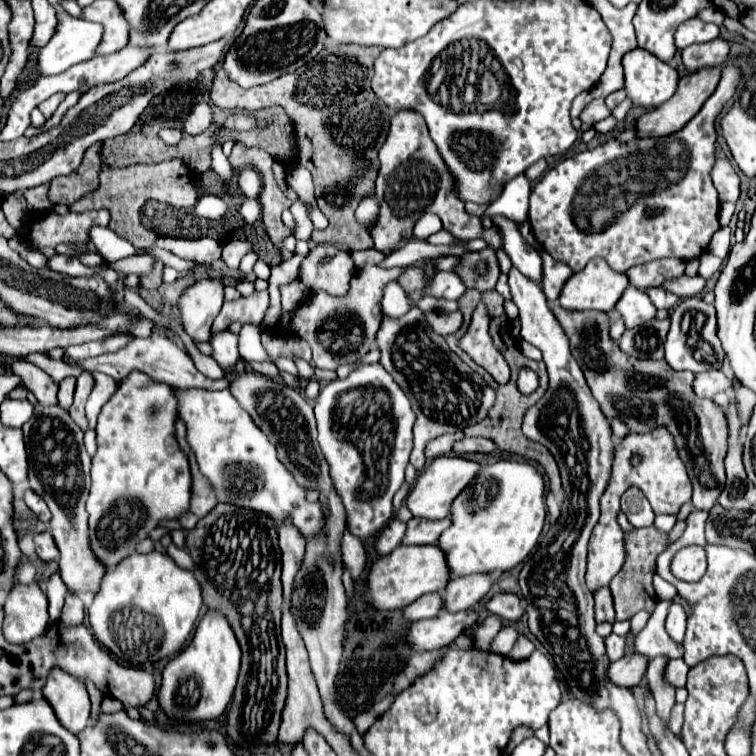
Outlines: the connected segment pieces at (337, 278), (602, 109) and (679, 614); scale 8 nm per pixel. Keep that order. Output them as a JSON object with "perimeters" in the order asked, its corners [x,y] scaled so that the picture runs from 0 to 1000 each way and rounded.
{"perimeters":[[[[418,324],[399,345],[399,374],[407,385],[431,385],[434,390],[458,390],[463,382],[468,348],[458,329],[444,324]]],[[[788,131],[788,134],[783,134],[783,136],[770,147],[767,157],[770,157],[770,163],[786,165],[786,163],[802,157],[804,152],[807,152],[807,147],[804,147],[804,142],[799,139],[799,131]]],[[[892,798],[892,800],[886,803],[878,829],[881,829],[884,840],[886,840],[886,843],[889,843],[894,851],[899,851],[899,848],[902,848],[905,835],[907,835],[907,811],[905,811],[902,800]]]]}

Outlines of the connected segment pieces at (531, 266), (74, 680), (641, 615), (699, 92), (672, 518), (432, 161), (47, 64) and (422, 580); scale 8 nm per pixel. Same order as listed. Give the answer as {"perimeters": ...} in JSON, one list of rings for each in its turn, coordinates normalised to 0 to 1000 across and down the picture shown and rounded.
{"perimeters":[[[[659,284],[651,290],[653,290],[653,298],[667,311],[667,332],[677,343],[677,351],[685,353],[685,358],[690,358],[690,364],[696,364],[698,369],[706,369],[706,374],[712,374],[712,380],[717,380],[714,335],[690,316],[690,311],[685,308],[685,298],[680,292],[675,292],[669,287],[659,287]]],[[[71,882],[56,909],[56,917],[90,967],[103,970],[114,962],[119,951],[119,922],[111,901],[79,882]]],[[[844,808],[844,811],[833,819],[833,827],[836,827],[836,837],[839,837],[839,843],[852,832],[852,827],[857,824],[857,819],[860,819],[860,811],[857,811],[857,808]]],[[[937,89],[937,91],[926,91],[921,97],[910,97],[899,104],[897,120],[892,123],[892,128],[886,128],[886,134],[876,136],[873,142],[854,147],[844,163],[841,163],[841,173],[844,181],[876,181],[876,179],[886,179],[892,173],[899,173],[929,142],[929,136],[947,120],[947,112],[952,107],[955,91],[952,89]]],[[[873,681],[865,687],[865,697],[876,705],[886,705],[892,692],[894,692],[894,681]]],[[[524,147],[519,152],[516,176],[503,197],[503,234],[497,239],[497,263],[503,266],[503,290],[489,306],[495,324],[508,337],[516,337],[537,316],[545,313],[548,295],[561,282],[582,287],[590,306],[608,316],[640,316],[651,329],[664,329],[664,311],[656,300],[643,303],[638,290],[619,284],[614,266],[601,247],[601,231],[590,226],[590,216],[563,173],[561,157],[550,147]]],[[[82,9],[74,12],[77,36],[71,49],[58,65],[53,65],[53,97],[77,99],[101,83],[111,83],[127,75],[130,57],[135,52],[135,33],[101,25]]],[[[529,721],[492,747],[484,774],[484,795],[497,806],[534,806],[563,784],[585,784],[593,766],[595,755],[590,755],[590,734],[579,729],[579,721]]]]}

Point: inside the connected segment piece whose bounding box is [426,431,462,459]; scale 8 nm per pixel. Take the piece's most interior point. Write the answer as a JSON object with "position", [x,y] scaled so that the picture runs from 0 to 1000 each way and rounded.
{"position":[583,590]}

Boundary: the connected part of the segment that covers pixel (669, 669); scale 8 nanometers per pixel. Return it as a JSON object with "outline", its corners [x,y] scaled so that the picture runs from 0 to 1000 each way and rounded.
{"outline":[[[886,872],[878,888],[878,901],[892,906],[894,911],[907,906],[907,893],[910,893],[913,882],[905,877],[905,872]]]}

